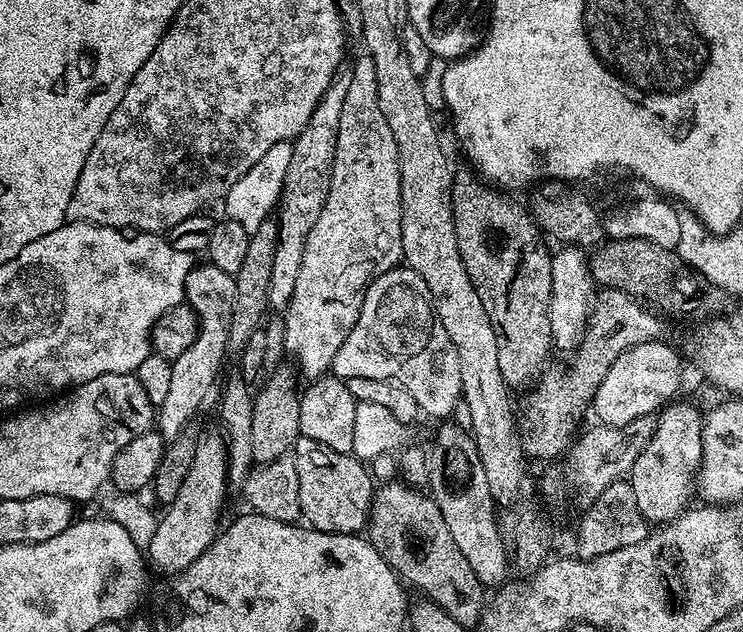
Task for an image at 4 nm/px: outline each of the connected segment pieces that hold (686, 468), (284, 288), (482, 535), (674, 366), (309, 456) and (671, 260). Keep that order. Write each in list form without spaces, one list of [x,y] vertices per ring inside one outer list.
[[[669,403],[656,416],[654,434],[650,434],[650,442],[646,442],[645,448],[642,449],[642,454],[638,454],[630,473],[630,483],[634,490],[634,498],[638,501],[638,510],[642,510],[642,518],[652,526],[671,524],[673,520],[679,518],[693,503],[692,492],[694,496],[698,488],[700,463],[704,457],[705,417],[692,404],[676,403]]]
[[[350,71],[337,72],[326,94],[322,94],[318,106],[314,106],[310,122],[306,122],[304,129],[291,141],[290,166],[286,166],[284,190],[278,205],[279,232],[269,284],[268,303],[273,309],[283,310],[292,301],[294,282],[298,282],[298,274],[302,270],[302,250],[306,246],[306,238],[314,222],[318,222],[318,214],[322,214],[324,209],[330,190],[334,150],[338,142],[338,122],[342,122],[342,102],[346,102],[349,86]]]
[[[455,422],[440,425],[436,432],[436,448],[440,456],[431,457],[428,469],[430,495],[438,510],[442,510],[442,519],[458,550],[462,550],[466,562],[470,562],[470,570],[474,570],[485,589],[499,589],[509,579],[510,552],[504,533],[500,531],[498,509],[486,482],[486,470],[482,470],[482,458],[478,458],[476,439],[467,427],[460,427]]]
[[[664,340],[642,342],[640,346],[618,354],[614,366],[606,370],[606,378],[602,378],[592,399],[594,412],[596,408],[595,419],[602,424],[622,426],[634,422],[634,418],[659,413],[680,388],[680,358],[681,353],[676,353]]]
[[[299,436],[290,453],[298,466],[298,502],[301,517],[320,532],[360,534],[368,527],[374,483],[363,463],[352,454],[330,450],[314,438]]]
[[[642,238],[605,239],[591,253],[587,265],[593,280],[600,288],[622,290],[665,317],[716,318],[724,312],[722,310],[726,293],[723,289],[688,265],[677,251],[663,249],[654,242]]]

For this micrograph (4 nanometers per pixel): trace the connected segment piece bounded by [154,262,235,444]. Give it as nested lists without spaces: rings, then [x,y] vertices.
[[[197,263],[190,270],[190,274],[186,274],[184,298],[196,312],[198,327],[194,342],[190,342],[190,346],[186,346],[186,350],[182,350],[182,354],[178,354],[178,358],[172,361],[170,387],[166,398],[158,405],[158,411],[154,416],[155,427],[158,429],[161,438],[164,439],[165,444],[174,442],[174,438],[178,438],[178,434],[182,434],[184,429],[193,423],[192,419],[195,418],[196,411],[203,406],[204,399],[211,394],[216,379],[218,379],[217,384],[221,379],[220,367],[223,366],[224,360],[226,361],[228,356],[227,332],[230,330],[231,311],[234,310],[235,304],[235,276],[226,274],[226,270],[218,270],[218,266],[213,264]]]

